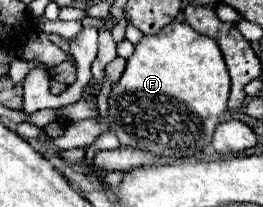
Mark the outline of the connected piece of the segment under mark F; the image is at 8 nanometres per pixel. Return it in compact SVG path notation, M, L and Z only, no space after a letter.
M171 22L161 32L143 36L143 40L135 46L135 52L127 60L123 76L109 94L109 116L99 116L85 122L71 122L65 128L65 134L53 140L53 144L59 150L85 148L91 146L101 134L111 130L125 148L145 148L145 152L153 152L155 156L169 156L169 160L189 160L211 144L213 130L227 110L229 86L229 72L217 42L195 32L187 22Z

